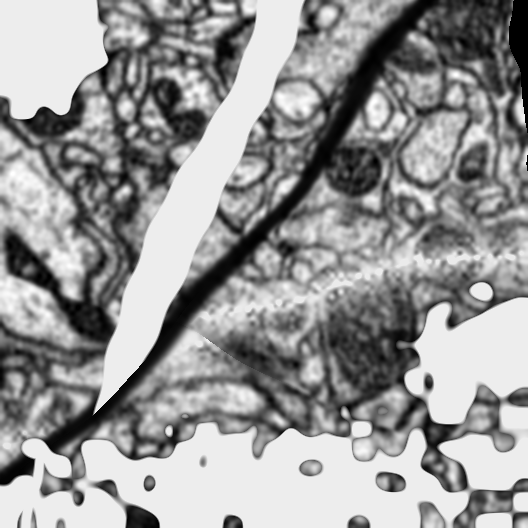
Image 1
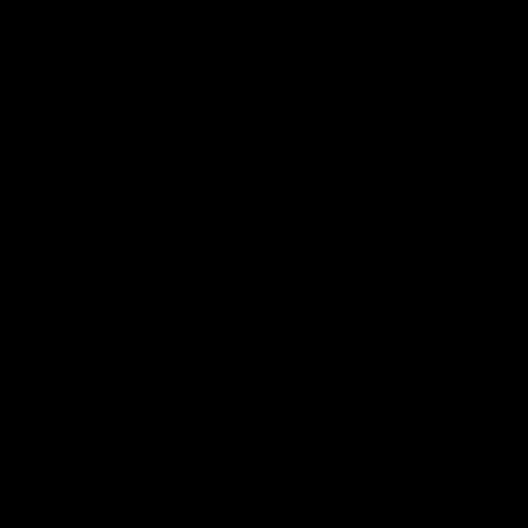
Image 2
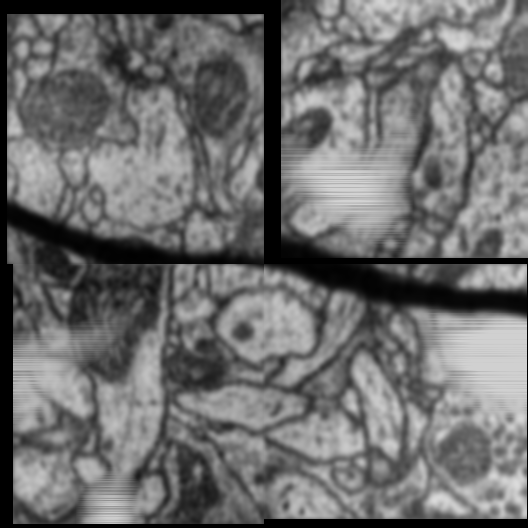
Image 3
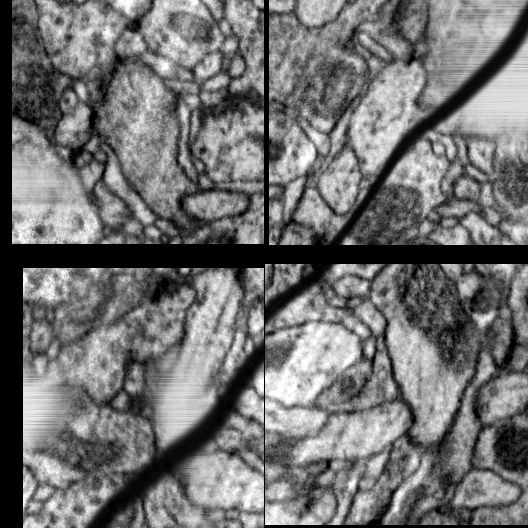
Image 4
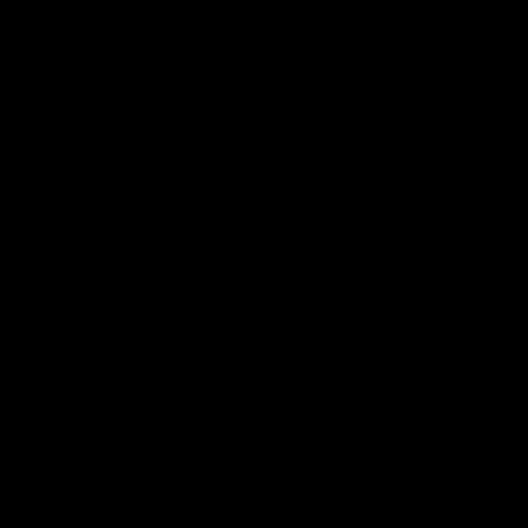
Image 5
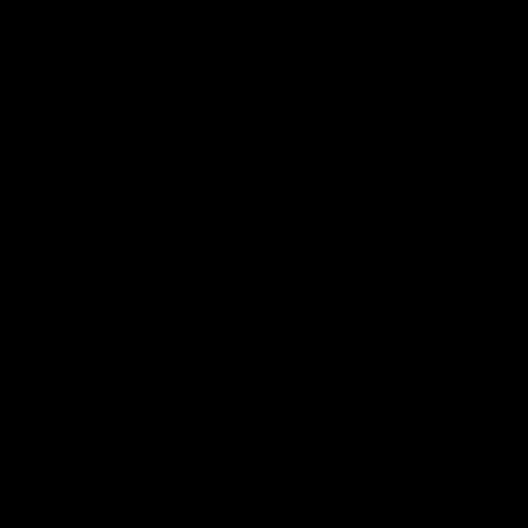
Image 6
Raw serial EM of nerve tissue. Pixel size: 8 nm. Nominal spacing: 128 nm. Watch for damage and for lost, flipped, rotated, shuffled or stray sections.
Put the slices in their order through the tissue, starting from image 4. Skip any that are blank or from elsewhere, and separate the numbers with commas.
4, 3, 1

